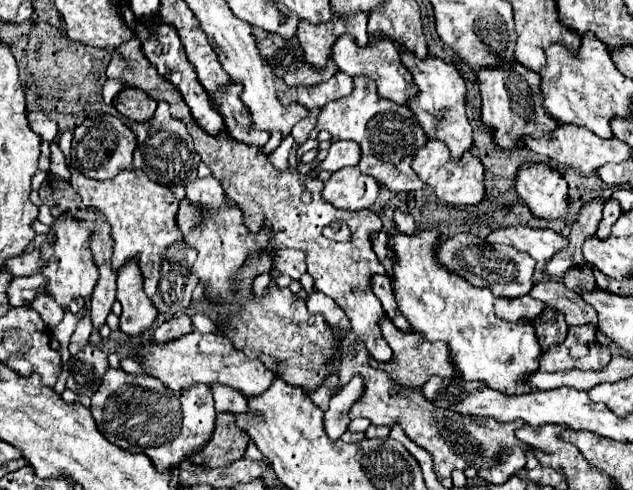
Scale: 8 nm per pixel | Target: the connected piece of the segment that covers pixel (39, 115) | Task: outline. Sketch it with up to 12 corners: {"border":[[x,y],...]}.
{"border":[[29,112],[29,126],[45,142],[57,136],[57,122],[43,112]]}

